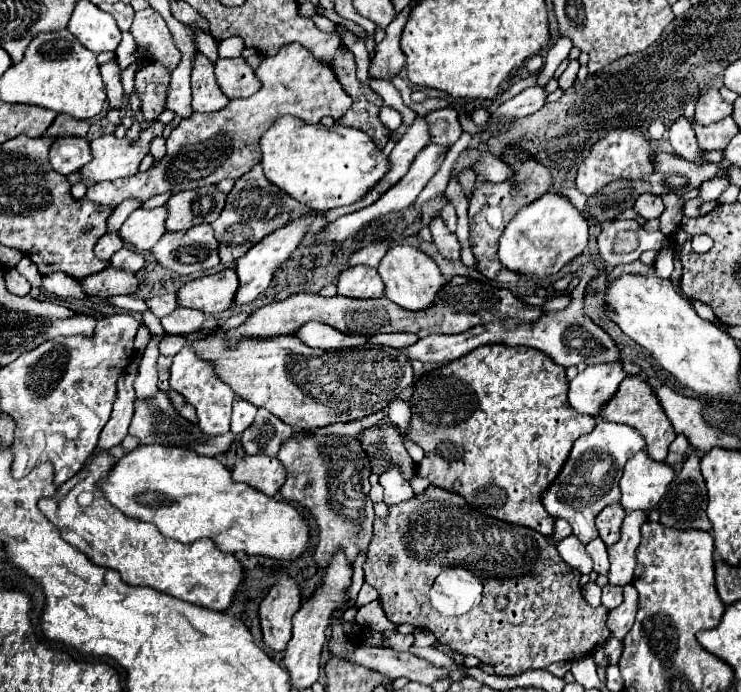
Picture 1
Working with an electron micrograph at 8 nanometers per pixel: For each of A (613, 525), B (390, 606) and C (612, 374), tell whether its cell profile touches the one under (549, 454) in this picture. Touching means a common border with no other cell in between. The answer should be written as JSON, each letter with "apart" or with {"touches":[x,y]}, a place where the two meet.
{"A":"apart","B":{"touches":[487,513]},"C":{"touches":[574,407]}}

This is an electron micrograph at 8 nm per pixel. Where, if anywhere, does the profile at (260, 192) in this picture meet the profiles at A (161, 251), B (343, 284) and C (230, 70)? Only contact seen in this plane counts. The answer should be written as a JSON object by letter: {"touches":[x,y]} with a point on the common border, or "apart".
{"A":{"touches":[216,239]},"B":"apart","C":"apart"}

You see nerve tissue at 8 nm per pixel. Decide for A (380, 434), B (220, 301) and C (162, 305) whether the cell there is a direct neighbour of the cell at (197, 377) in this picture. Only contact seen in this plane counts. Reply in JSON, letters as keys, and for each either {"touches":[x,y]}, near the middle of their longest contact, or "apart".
{"A":"apart","B":"apart","C":"apart"}

